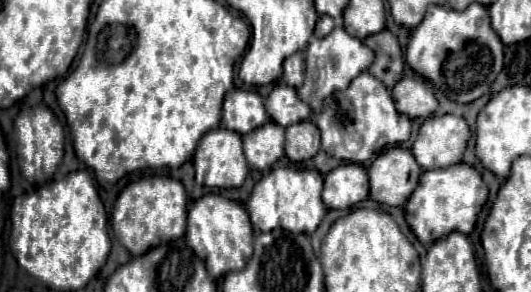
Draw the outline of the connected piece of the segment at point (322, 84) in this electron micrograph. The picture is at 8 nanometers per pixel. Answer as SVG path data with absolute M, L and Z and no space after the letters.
M335 27L327 37L323 39L311 39L305 49L305 83L299 89L299 97L311 105L313 111L323 109L323 101L331 97L335 91L347 89L347 85L363 71L371 67L375 59L375 53L363 45L357 37L351 37L343 27Z

